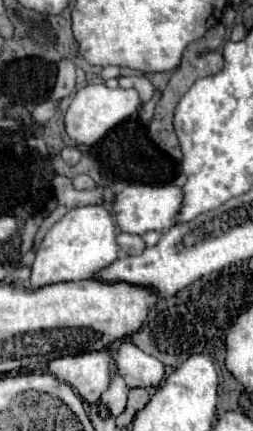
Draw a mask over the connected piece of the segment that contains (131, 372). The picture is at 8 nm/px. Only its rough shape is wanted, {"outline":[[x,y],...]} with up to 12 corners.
{"outline":[[122,341],[114,365],[128,387],[158,387],[156,357]]}

